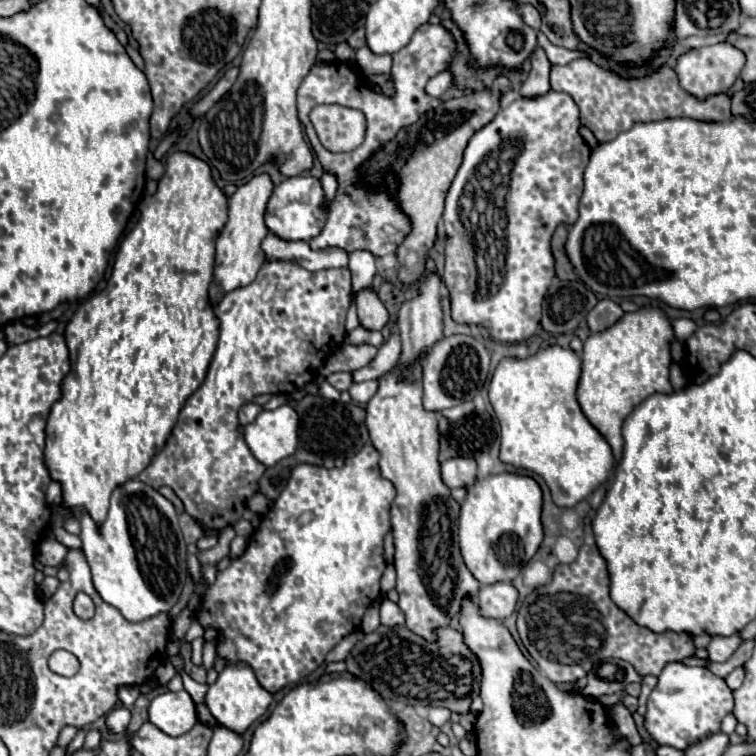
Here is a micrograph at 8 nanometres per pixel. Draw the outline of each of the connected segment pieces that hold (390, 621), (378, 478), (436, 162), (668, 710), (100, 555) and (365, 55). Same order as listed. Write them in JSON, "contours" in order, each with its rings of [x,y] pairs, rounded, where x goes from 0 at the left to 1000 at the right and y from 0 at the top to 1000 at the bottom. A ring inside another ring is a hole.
{"contours":[[[[511,791],[503,802],[503,823],[508,828],[532,828],[534,825],[534,812],[519,794]]],[[[484,587],[474,601],[468,601],[466,606],[460,606],[455,611],[452,619],[429,619],[429,616],[413,616],[413,614],[394,614],[386,619],[384,624],[384,635],[378,640],[378,646],[370,651],[370,656],[362,661],[357,677],[352,683],[347,683],[347,690],[341,696],[341,701],[331,709],[328,722],[323,728],[323,733],[312,741],[307,741],[307,746],[288,757],[286,770],[278,772],[270,780],[267,788],[267,799],[259,807],[259,817],[267,823],[270,831],[283,828],[291,836],[291,849],[286,854],[288,868],[299,870],[302,876],[325,876],[333,881],[333,886],[339,889],[341,902],[360,918],[365,918],[368,913],[373,913],[376,907],[394,902],[397,897],[407,894],[410,889],[415,889],[418,884],[423,884],[429,878],[431,865],[460,839],[466,839],[468,833],[476,831],[476,820],[481,815],[481,794],[484,794],[484,804],[497,794],[497,788],[503,786],[503,762],[511,751],[508,746],[508,709],[516,701],[516,669],[519,661],[524,656],[524,646],[516,635],[511,635],[503,627],[500,619],[500,595],[492,587]]],[[[648,116],[590,132],[585,140],[577,143],[577,148],[571,146],[563,151],[563,161],[553,159],[553,164],[529,172],[516,190],[503,196],[500,204],[495,204],[495,209],[481,217],[479,228],[484,230],[484,243],[500,243],[508,233],[508,222],[521,222],[529,233],[526,267],[545,291],[545,307],[526,328],[532,373],[545,376],[554,372],[562,361],[566,331],[578,317],[579,294],[587,280],[587,262],[595,249],[595,241],[601,238],[601,230],[606,228],[606,220],[611,217],[611,201],[624,177],[643,167],[656,153],[659,143],[661,130]]],[[[886,876],[870,894],[870,905],[857,921],[857,939],[852,944],[852,963],[868,979],[870,987],[889,987],[907,992],[910,987],[952,968],[952,955],[971,937],[968,913],[958,897],[944,894],[937,884],[907,881],[902,876]]],[[[175,632],[148,651],[146,661],[146,675],[140,688],[130,696],[116,677],[106,680],[106,714],[108,714],[108,728],[114,733],[114,741],[122,754],[122,767],[124,778],[151,804],[161,810],[161,815],[172,823],[188,823],[204,812],[222,810],[243,775],[246,767],[246,720],[235,696],[235,683],[228,669],[209,648],[201,643],[193,643],[183,632]]],[[[479,61],[471,66],[471,85],[484,95],[484,98],[513,98],[519,87],[519,74],[516,71],[495,71],[487,61]]]]}

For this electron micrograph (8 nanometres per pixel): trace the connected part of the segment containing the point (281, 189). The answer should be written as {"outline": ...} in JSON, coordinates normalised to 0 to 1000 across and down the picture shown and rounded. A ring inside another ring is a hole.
{"outline":[[[415,233],[378,235],[373,243],[362,249],[357,259],[352,275],[352,299],[357,307],[378,317],[410,317],[426,307],[426,299],[431,294],[429,270],[431,270],[431,259],[421,235]]]}

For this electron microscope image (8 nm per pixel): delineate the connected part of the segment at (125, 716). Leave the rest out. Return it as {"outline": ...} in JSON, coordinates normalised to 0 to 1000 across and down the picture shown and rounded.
{"outline":[[[153,937],[140,950],[140,958],[143,958],[146,968],[151,968],[151,971],[164,971],[169,955],[172,955],[172,942],[167,937]]]}

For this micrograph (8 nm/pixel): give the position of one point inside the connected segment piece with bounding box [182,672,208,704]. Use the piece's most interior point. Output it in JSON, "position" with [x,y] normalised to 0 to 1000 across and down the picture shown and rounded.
{"position":[258,911]}

